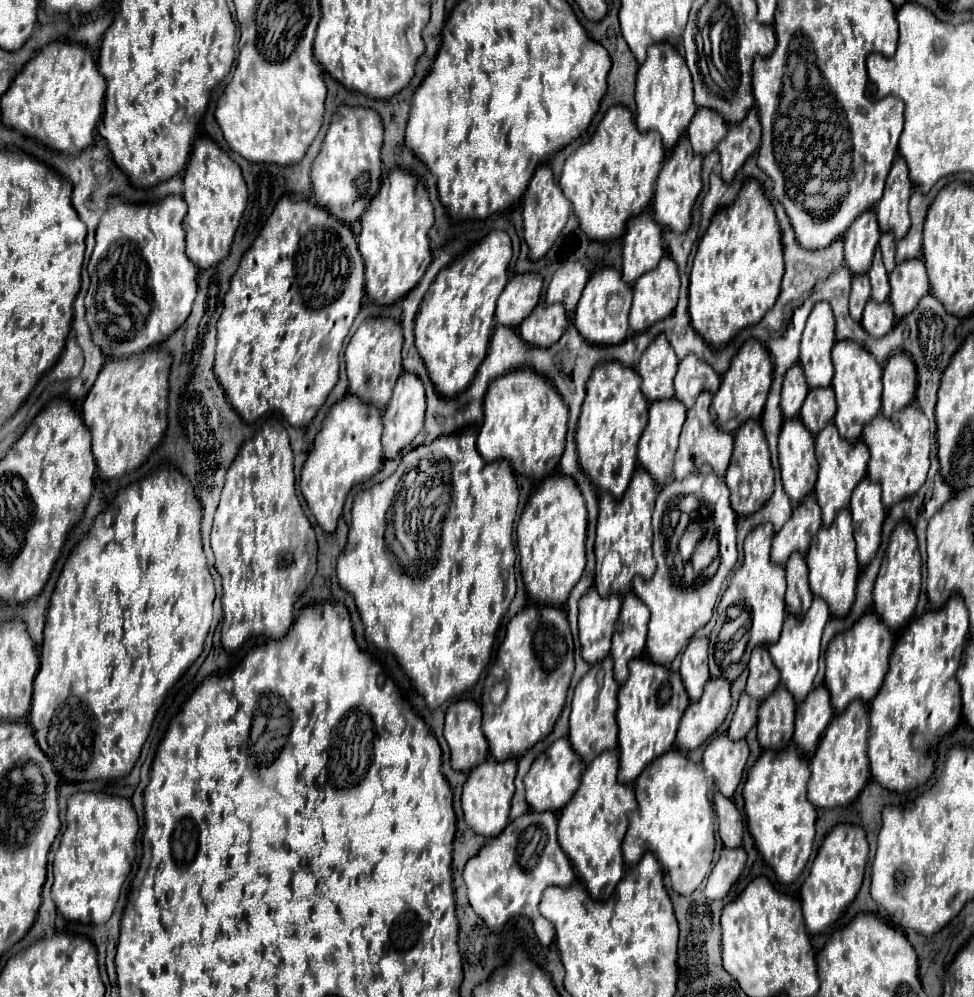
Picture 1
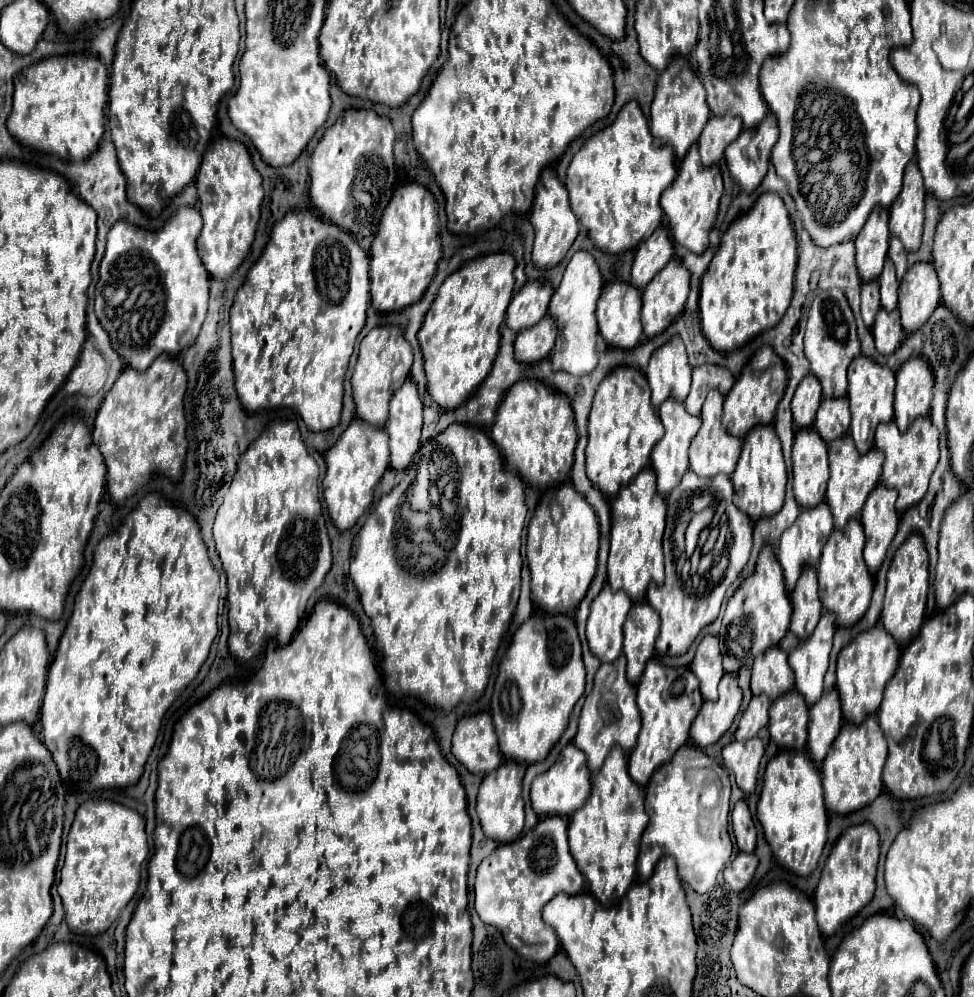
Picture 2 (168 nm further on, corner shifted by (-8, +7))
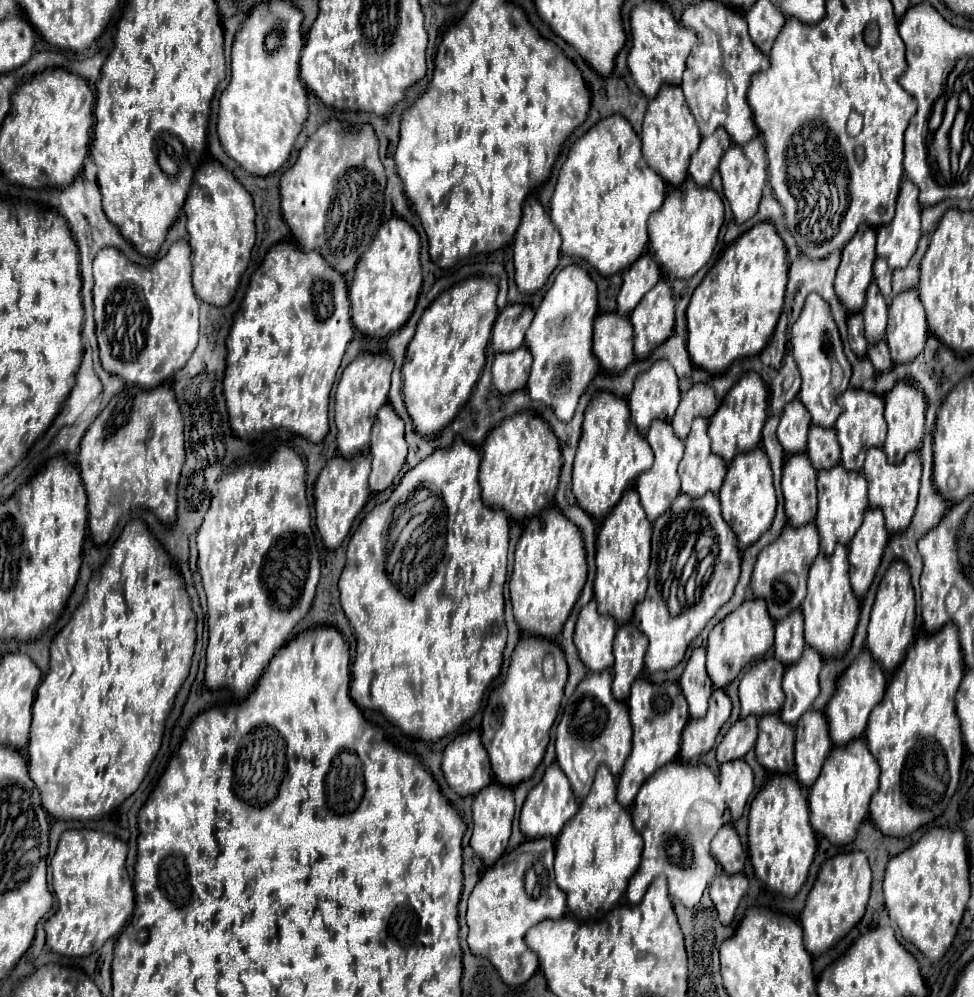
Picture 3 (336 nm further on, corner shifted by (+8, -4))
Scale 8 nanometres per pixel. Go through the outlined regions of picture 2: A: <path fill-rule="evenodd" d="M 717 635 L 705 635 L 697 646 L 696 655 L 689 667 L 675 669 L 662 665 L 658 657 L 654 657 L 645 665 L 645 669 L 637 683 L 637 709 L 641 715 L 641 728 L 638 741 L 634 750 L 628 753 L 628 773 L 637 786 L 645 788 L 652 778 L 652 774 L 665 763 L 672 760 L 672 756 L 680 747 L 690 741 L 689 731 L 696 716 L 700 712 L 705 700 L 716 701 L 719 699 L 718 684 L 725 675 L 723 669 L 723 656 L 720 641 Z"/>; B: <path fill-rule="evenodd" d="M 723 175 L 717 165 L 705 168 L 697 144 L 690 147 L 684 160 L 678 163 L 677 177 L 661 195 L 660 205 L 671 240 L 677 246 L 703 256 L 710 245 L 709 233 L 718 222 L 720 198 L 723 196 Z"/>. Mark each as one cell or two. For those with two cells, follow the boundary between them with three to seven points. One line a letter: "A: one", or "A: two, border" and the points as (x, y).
A: two, border (688, 668), (695, 674), (701, 697), (704, 700)
B: one

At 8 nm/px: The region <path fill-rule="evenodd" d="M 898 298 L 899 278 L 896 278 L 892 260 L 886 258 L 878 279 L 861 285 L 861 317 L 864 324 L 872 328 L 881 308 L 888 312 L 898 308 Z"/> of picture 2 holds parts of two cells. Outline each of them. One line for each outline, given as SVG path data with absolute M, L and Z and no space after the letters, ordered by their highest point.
M886 258L883 271L879 275L880 305L882 309L892 312L898 308L899 278L896 278L895 268L891 259Z
M877 280L863 282L861 285L861 317L869 328L875 324L876 314L881 309L879 289Z

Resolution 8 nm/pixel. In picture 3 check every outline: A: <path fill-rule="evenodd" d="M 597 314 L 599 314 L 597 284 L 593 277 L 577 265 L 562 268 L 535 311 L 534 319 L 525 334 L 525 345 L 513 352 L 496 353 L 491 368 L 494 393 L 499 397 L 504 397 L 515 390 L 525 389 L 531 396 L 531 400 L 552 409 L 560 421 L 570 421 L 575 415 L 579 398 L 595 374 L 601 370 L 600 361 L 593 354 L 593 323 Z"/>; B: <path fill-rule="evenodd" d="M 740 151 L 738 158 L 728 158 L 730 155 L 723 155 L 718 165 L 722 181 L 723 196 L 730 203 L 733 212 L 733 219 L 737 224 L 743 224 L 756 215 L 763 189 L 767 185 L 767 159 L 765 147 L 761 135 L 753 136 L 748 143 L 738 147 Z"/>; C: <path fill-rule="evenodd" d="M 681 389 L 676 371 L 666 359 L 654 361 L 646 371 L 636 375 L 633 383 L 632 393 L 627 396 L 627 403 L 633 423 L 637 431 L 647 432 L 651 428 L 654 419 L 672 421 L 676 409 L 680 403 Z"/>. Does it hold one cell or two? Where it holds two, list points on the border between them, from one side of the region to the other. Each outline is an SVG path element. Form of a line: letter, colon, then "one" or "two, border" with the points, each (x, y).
A: two, border (525, 345), (532, 357), (525, 388)
B: one
C: one

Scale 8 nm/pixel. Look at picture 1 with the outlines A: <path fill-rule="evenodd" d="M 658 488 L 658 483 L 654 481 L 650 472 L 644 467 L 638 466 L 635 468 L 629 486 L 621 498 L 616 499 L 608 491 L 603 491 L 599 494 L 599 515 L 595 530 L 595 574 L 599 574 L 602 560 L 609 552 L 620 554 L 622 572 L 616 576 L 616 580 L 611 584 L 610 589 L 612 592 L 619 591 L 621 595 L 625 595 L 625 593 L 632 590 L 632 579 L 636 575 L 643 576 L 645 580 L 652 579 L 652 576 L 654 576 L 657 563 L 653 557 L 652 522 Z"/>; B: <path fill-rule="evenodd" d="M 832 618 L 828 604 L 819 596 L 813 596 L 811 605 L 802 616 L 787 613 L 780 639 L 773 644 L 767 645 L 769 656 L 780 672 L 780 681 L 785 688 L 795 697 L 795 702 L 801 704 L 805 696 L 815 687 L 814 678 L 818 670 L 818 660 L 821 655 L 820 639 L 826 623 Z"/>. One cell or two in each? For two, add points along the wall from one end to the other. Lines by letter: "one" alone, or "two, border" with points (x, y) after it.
A: one
B: one

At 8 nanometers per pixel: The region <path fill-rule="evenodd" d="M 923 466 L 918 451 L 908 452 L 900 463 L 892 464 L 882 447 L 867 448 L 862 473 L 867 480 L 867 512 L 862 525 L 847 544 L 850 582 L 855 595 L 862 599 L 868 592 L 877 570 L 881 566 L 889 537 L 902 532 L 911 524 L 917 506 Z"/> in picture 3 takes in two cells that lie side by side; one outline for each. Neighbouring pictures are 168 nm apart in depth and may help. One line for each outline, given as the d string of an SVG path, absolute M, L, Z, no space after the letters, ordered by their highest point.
M882 447L867 448L862 473L867 480L867 498L870 508L881 508L885 526L890 535L902 532L911 524L917 506L923 466L918 451L908 452L900 463L892 464Z
M868 507L862 525L847 544L850 582L859 599L868 592L881 566L889 537L881 508Z

